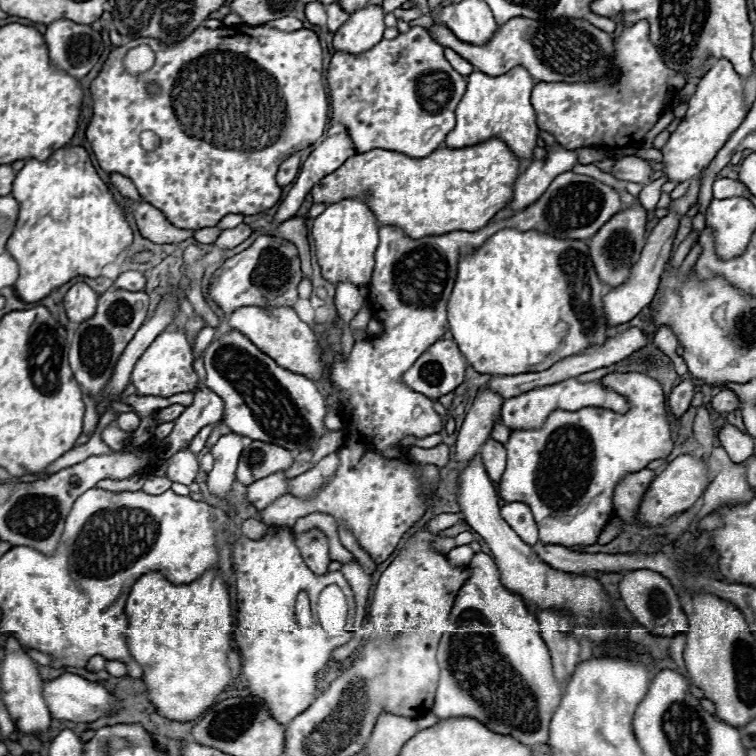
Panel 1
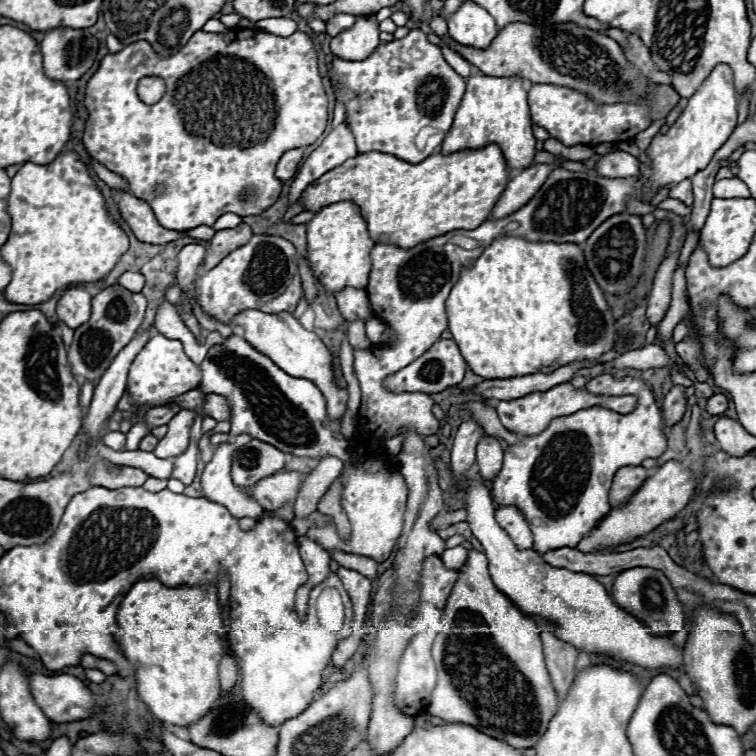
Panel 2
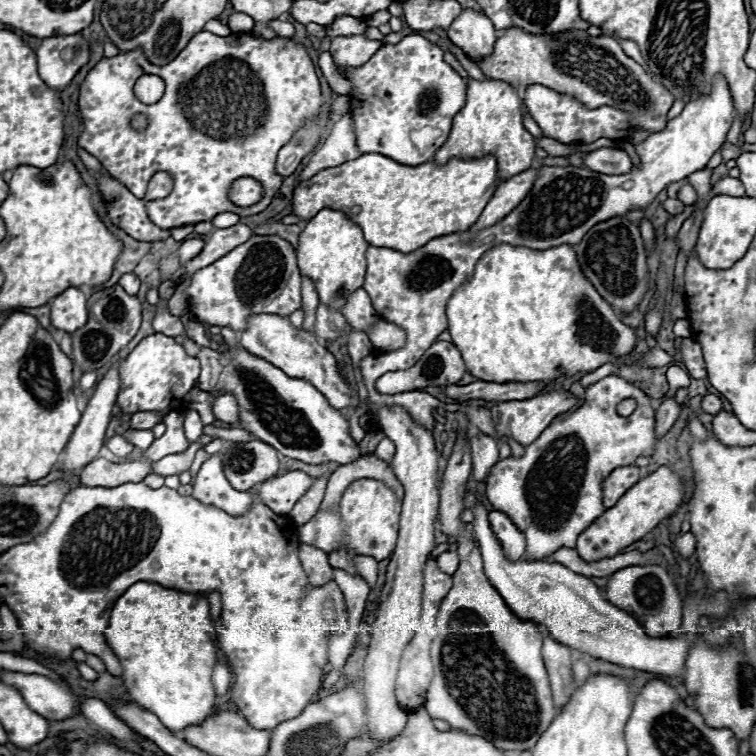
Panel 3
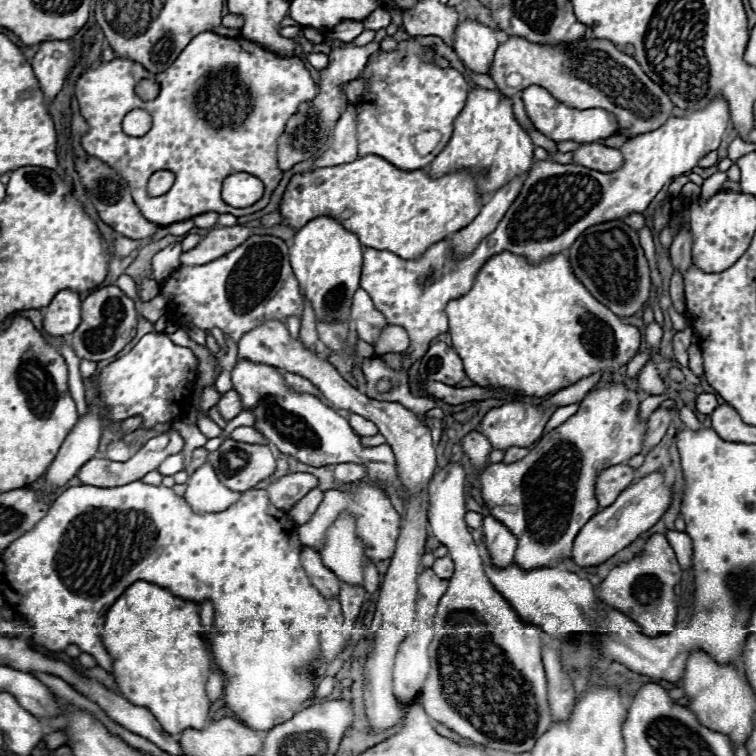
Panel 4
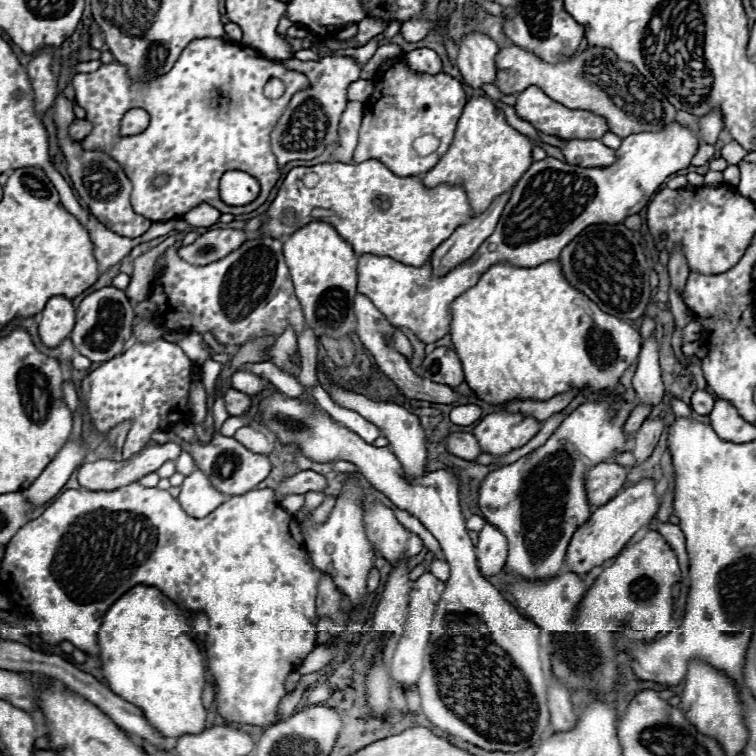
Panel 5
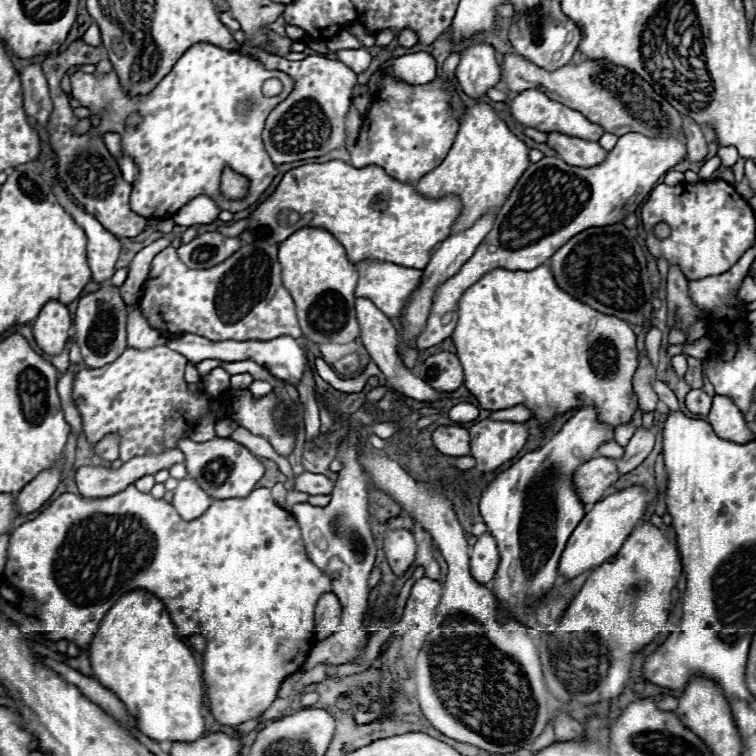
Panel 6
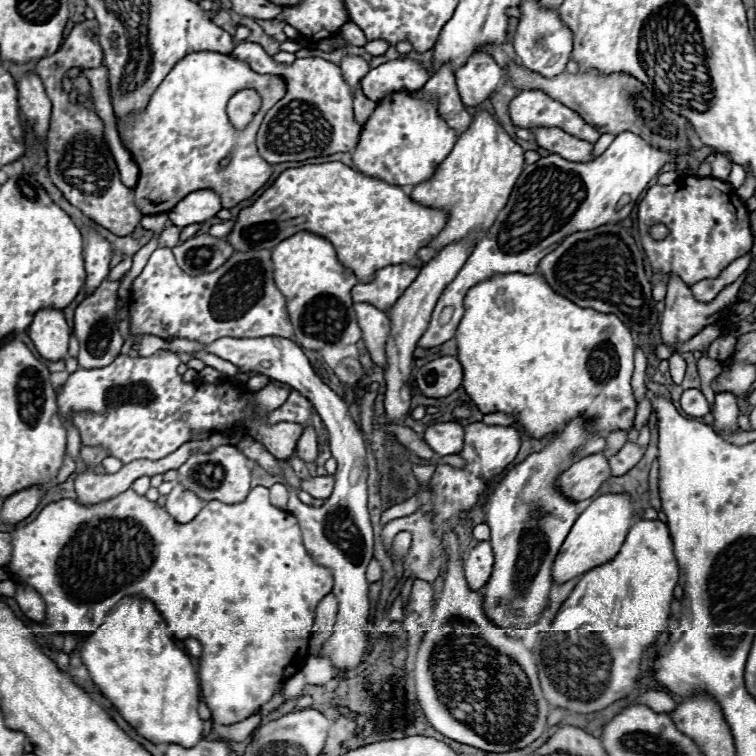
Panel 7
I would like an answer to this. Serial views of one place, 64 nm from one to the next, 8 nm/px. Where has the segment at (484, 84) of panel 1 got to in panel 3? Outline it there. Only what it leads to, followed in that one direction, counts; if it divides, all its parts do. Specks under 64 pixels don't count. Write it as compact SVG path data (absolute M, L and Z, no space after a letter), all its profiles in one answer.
M470 80L466 92L466 104L454 116L452 132L444 142L444 146L436 152L434 162L442 166L450 158L470 160L470 158L486 158L486 154L494 154L494 158L498 158L498 182L512 178L522 170L528 170L534 160L536 144L534 144L534 136L522 126L520 102L522 100L518 98L516 90L506 82Z

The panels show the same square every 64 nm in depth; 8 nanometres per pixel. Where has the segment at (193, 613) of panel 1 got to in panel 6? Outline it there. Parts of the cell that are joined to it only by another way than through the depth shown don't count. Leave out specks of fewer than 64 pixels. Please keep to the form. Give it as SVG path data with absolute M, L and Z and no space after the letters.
M134 590L122 596L102 620L98 632L94 634L88 648L90 666L94 670L94 678L106 686L118 700L126 706L128 714L136 718L138 730L156 740L172 740L172 742L194 742L204 734L204 718L200 714L202 708L202 668L194 658L192 648L186 644L182 636L176 634L174 624L164 608L164 604L144 590Z

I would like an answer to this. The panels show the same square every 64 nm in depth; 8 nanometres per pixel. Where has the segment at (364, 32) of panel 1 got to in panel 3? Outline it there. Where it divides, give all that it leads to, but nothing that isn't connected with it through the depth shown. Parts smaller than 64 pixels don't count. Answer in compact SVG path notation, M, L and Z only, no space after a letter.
M358 34L358 36L334 38L330 46L330 54L334 58L334 66L338 74L346 76L348 68L366 64L380 48L382 48L382 42L368 40L364 38L364 34Z

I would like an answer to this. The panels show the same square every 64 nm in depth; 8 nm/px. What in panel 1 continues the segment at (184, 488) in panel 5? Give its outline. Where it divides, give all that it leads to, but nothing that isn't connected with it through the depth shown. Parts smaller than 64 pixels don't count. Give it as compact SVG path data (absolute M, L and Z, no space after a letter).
M226 434L222 436L214 448L212 448L212 456L214 456L214 466L208 472L208 490L212 496L220 498L220 500L230 500L232 496L232 484L234 484L234 472L236 472L236 464L240 458L240 452L244 448L240 434Z

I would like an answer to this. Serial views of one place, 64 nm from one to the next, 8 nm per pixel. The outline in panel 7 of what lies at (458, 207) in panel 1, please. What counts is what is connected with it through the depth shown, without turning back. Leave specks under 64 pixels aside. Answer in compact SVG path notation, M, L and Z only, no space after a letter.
M328 162L328 164L284 170L250 208L240 210L240 214L234 220L232 232L226 236L226 242L234 246L234 252L246 250L246 246L258 250L260 248L272 250L276 244L280 244L282 240L290 238L296 232L312 232L316 236L326 238L334 246L340 264L350 268L360 282L372 282L374 272L384 266L402 264L402 262L418 264L416 252L424 248L434 236L438 236L444 224L446 224L446 212L412 202L410 196L400 186L392 186L378 178L356 172L344 166L342 162Z

